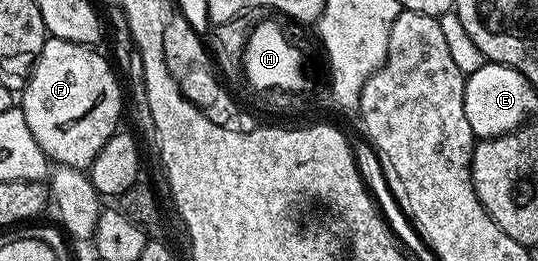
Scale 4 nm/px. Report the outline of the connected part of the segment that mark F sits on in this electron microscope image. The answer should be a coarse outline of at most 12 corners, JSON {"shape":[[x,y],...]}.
{"shape":[[49,36],[19,108],[52,163],[85,170],[118,133],[99,51]]}

